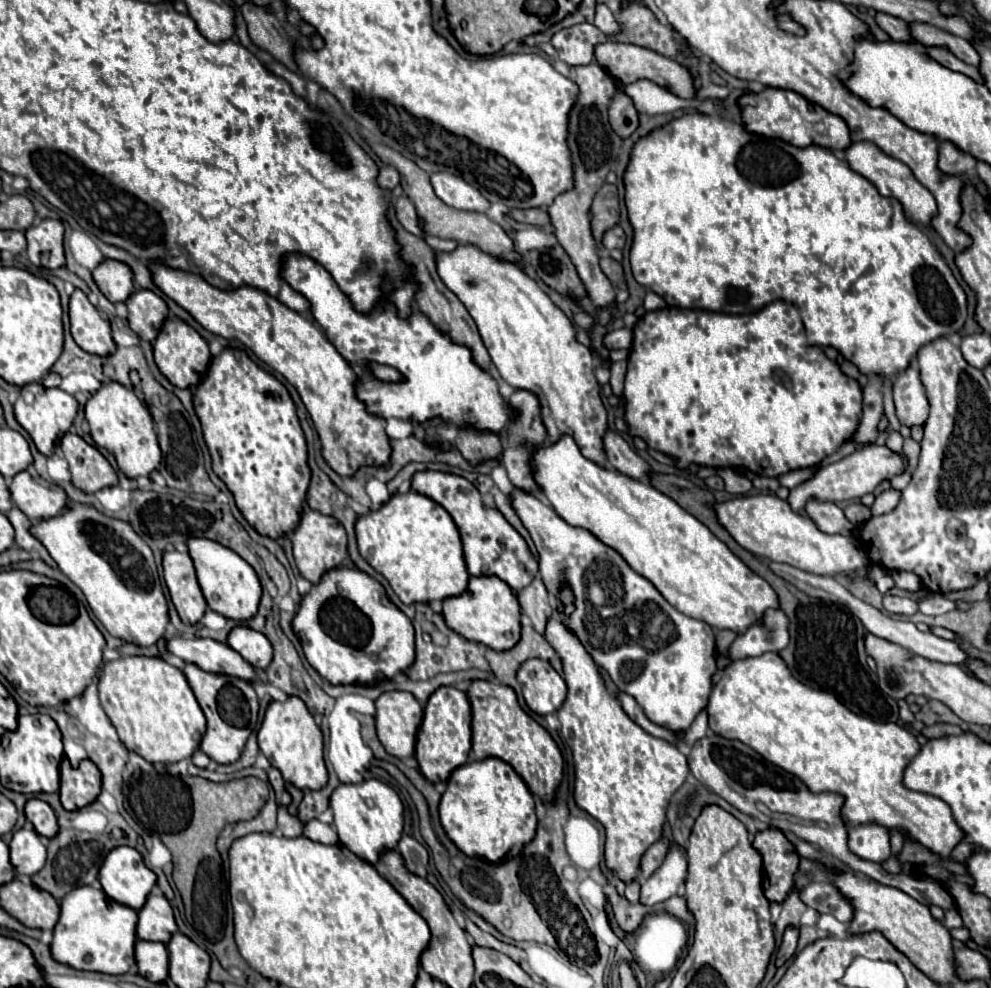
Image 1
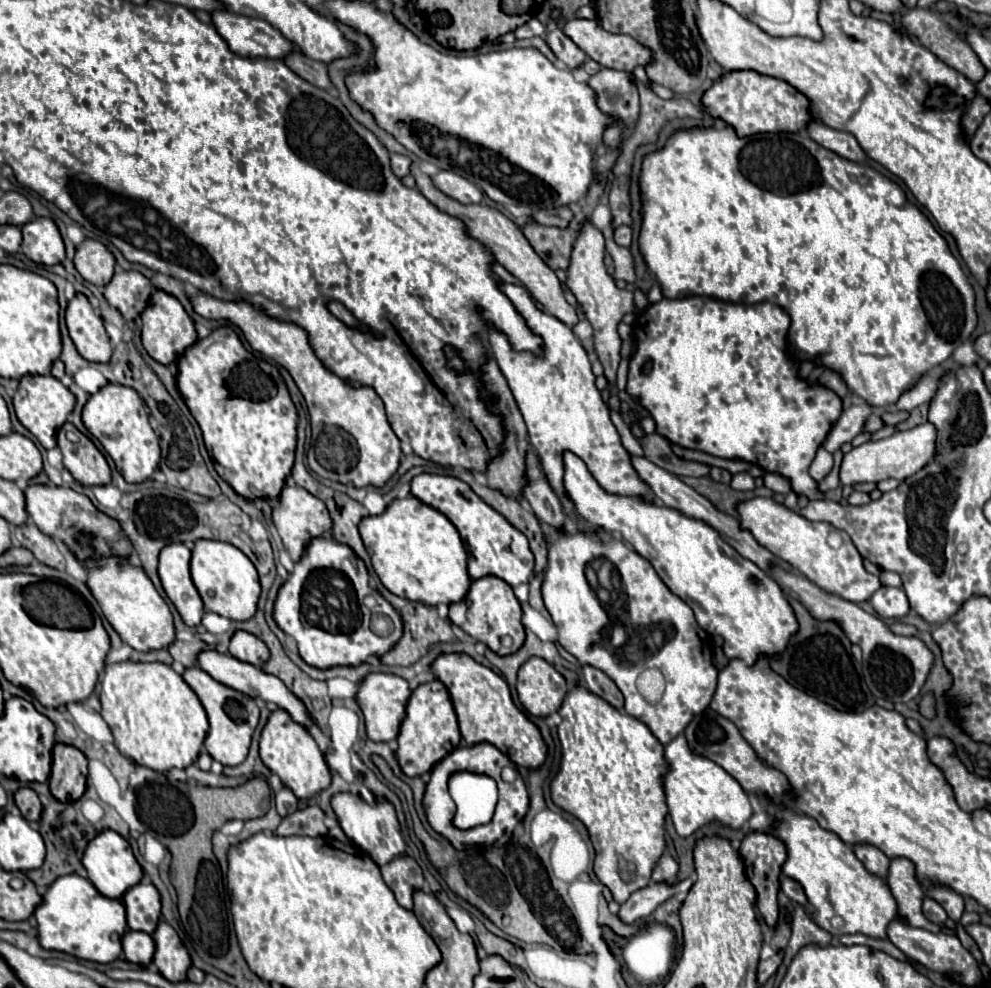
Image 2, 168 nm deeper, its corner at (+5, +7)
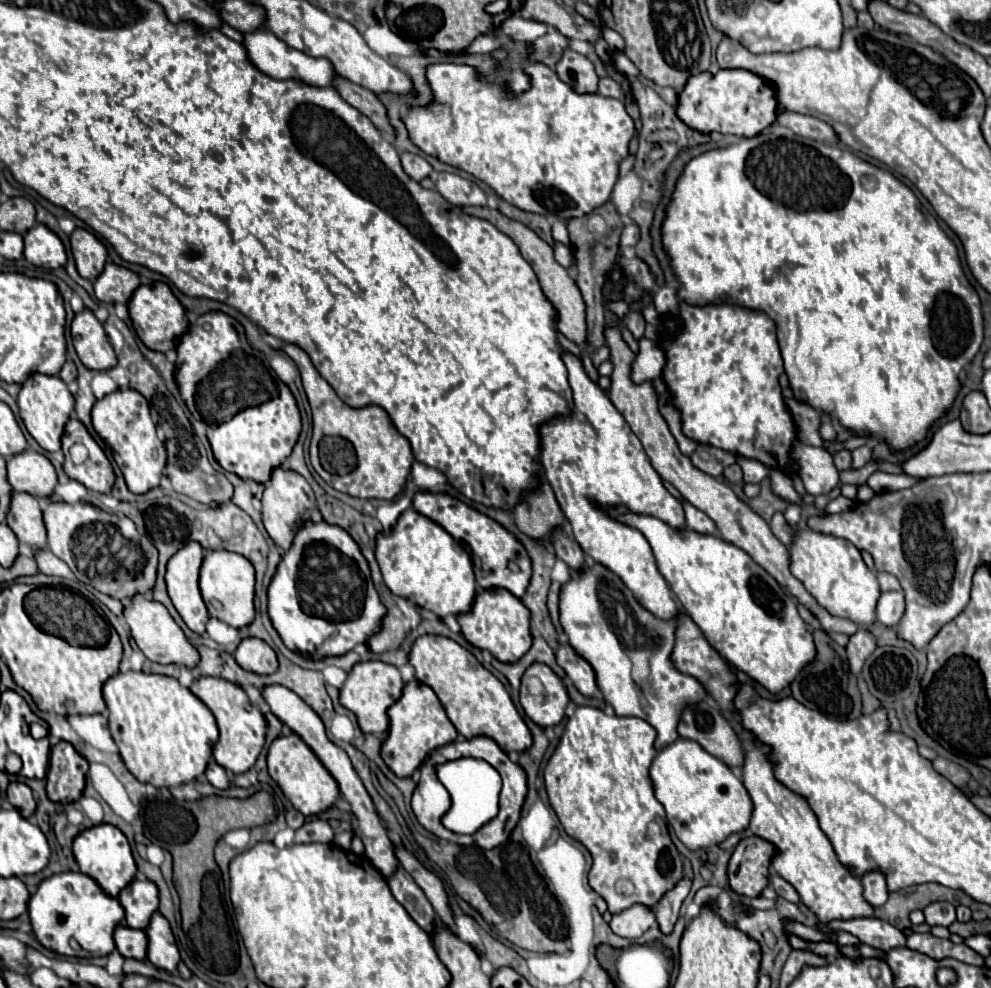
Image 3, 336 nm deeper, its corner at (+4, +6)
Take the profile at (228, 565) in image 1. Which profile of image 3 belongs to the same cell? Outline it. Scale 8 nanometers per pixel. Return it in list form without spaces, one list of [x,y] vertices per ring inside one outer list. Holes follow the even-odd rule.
[[[217,550],[211,554],[205,554],[203,566],[201,566],[201,578],[199,578],[201,594],[207,604],[207,610],[213,618],[233,626],[243,628],[253,622],[255,610],[253,610],[253,588],[255,588],[255,570],[247,558],[235,552]]]

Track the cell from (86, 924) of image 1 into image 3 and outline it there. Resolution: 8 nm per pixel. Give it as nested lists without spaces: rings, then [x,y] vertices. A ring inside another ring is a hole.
[[[61,872],[45,878],[29,898],[27,912],[35,938],[49,950],[75,958],[107,956],[115,950],[113,930],[123,922],[123,906],[107,896],[99,884],[81,872]]]

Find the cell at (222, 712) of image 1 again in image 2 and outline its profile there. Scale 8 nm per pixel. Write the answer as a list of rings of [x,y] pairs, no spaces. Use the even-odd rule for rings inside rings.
[[[188,667],[182,677],[192,687],[192,691],[198,695],[198,699],[202,701],[202,705],[208,713],[210,729],[208,729],[208,735],[204,741],[206,751],[212,755],[212,759],[220,761],[222,765],[242,763],[248,755],[250,739],[252,739],[252,733],[254,733],[254,729],[258,725],[258,717],[260,717],[256,701],[250,699],[248,695],[242,695],[240,691],[234,691],[232,687],[226,687],[226,685],[214,681],[200,667]]]

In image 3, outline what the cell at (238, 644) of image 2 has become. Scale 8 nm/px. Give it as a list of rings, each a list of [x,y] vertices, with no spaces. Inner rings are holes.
[[[245,638],[233,656],[243,670],[255,674],[273,674],[279,666],[275,650],[259,638]]]

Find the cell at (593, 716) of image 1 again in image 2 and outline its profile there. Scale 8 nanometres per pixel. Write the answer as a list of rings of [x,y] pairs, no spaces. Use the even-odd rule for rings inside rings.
[[[574,685],[574,687],[568,691],[568,695],[566,695],[566,699],[564,699],[564,703],[562,703],[562,707],[560,707],[558,713],[562,715],[562,723],[558,725],[558,737],[560,737],[560,743],[562,743],[562,763],[560,763],[558,775],[556,775],[554,781],[552,781],[552,793],[550,793],[550,795],[552,795],[552,801],[554,801],[558,807],[562,807],[564,811],[576,815],[576,817],[588,827],[592,845],[594,845],[594,849],[596,849],[594,873],[596,873],[596,877],[598,877],[600,883],[604,883],[606,887],[610,887],[610,891],[614,893],[614,899],[616,899],[618,903],[624,903],[624,901],[630,897],[632,891],[636,891],[636,889],[648,885],[650,873],[652,873],[652,869],[654,869],[654,865],[656,865],[656,861],[658,861],[658,857],[662,855],[664,845],[666,845],[666,843],[664,843],[664,817],[666,817],[668,811],[666,811],[666,795],[662,795],[662,775],[666,775],[666,759],[662,759],[664,745],[652,735],[652,731],[648,729],[648,725],[644,725],[640,719],[620,713],[616,707],[612,707],[612,705],[606,703],[602,697],[594,695],[588,687],[582,687],[582,685]],[[620,861],[626,861],[626,865],[630,867],[628,873],[622,871],[622,867],[620,867],[622,863],[620,863]]]

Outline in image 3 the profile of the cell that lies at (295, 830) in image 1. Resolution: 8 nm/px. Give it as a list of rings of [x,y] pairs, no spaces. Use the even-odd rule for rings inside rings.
[[[313,820],[305,822],[297,832],[295,832],[295,842],[297,844],[307,844],[307,842],[325,842],[329,844],[333,840],[333,828],[325,820]]]

